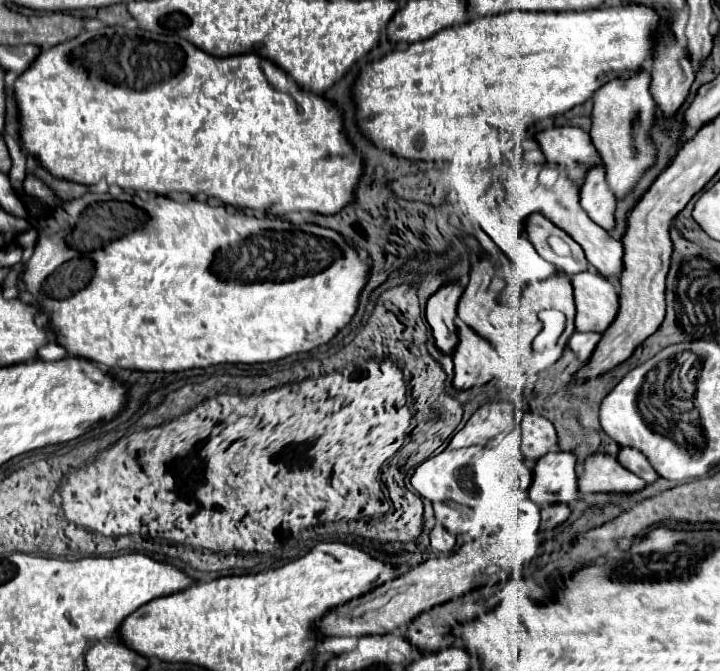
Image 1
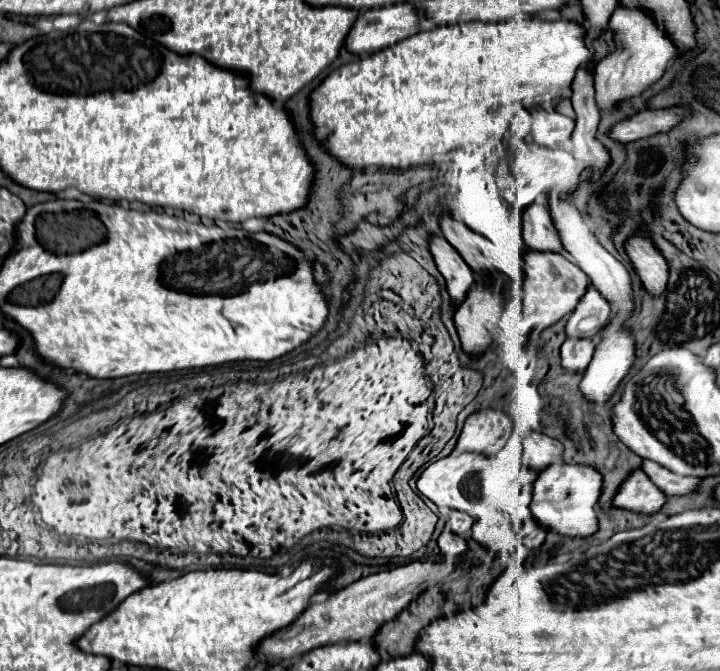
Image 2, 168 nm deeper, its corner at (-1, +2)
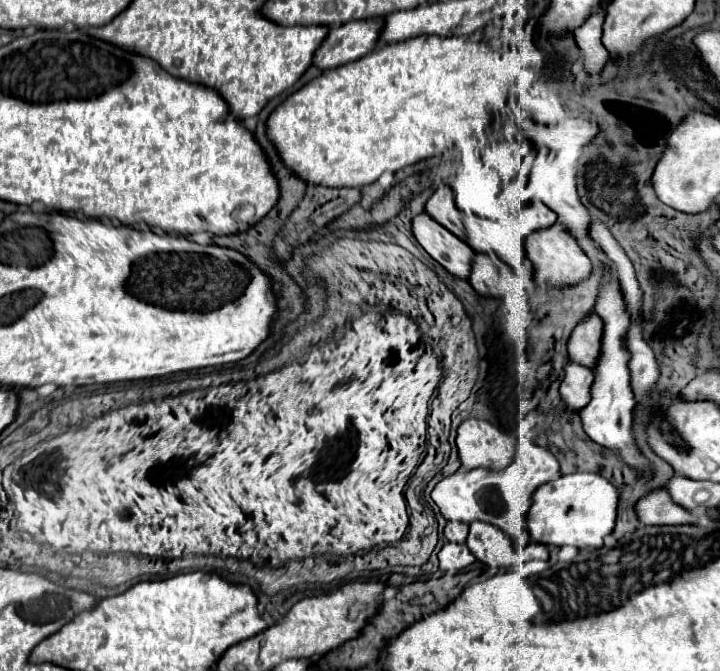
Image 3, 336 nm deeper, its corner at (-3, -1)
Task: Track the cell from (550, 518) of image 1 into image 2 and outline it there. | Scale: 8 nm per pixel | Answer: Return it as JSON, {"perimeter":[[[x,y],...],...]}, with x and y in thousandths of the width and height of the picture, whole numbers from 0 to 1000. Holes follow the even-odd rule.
{"perimeter":[[[743,775],[732,778],[732,787],[729,787],[729,814],[738,817],[738,820],[746,820],[754,808],[757,808],[757,787],[746,784]]]}

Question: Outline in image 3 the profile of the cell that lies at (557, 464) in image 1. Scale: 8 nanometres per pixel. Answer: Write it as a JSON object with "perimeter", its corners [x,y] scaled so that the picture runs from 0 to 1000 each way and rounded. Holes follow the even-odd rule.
{"perimeter":[[[793,705],[779,708],[774,717],[757,720],[743,729],[738,741],[738,759],[732,768],[735,794],[754,812],[796,812],[796,815],[835,815],[838,800],[849,794],[854,782],[860,735],[854,726],[826,705]]]}

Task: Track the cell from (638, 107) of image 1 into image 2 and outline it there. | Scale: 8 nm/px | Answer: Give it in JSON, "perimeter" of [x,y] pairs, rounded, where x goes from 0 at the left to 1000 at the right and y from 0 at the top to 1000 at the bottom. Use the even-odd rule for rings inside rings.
{"perimeter":[[[857,9],[846,30],[846,60],[854,63],[857,72],[849,77],[849,83],[840,83],[826,98],[826,146],[835,167],[851,161],[854,149],[879,146],[910,119],[915,119],[929,89],[940,80],[940,66],[929,60],[929,51],[924,42],[918,42],[913,27],[907,27],[907,21],[893,12]]]}

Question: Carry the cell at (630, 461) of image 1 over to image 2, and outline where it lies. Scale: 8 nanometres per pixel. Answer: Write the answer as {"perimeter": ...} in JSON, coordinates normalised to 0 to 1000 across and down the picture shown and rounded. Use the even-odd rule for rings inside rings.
{"perimeter":[[[904,686],[893,689],[893,703],[907,715],[907,721],[924,739],[951,739],[951,736],[960,736],[963,730],[968,730],[971,721],[974,721],[974,712],[938,706],[938,703],[926,700],[924,694],[918,694],[913,689],[904,689]]]}

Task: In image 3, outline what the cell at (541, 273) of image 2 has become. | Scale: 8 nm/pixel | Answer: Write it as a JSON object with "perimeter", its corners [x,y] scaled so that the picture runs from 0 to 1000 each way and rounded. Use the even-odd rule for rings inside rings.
{"perimeter":[[[774,332],[763,341],[743,344],[732,353],[729,371],[735,374],[735,389],[740,395],[740,416],[754,428],[799,428],[821,413],[821,389],[804,368],[799,368],[799,356],[782,344]]]}

